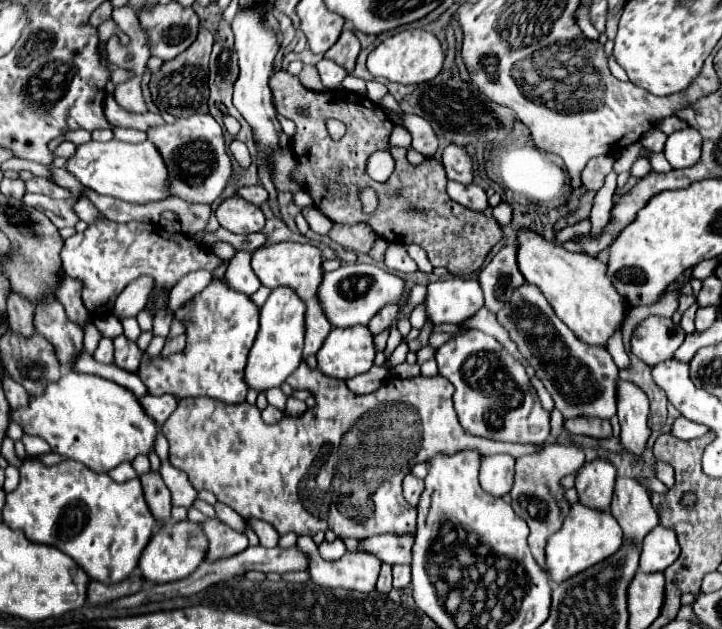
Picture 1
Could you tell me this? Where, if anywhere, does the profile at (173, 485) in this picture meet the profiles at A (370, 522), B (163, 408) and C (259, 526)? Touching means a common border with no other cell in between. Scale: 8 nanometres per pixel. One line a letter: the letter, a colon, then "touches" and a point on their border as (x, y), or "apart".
A: touches (185, 474)
B: apart
C: apart

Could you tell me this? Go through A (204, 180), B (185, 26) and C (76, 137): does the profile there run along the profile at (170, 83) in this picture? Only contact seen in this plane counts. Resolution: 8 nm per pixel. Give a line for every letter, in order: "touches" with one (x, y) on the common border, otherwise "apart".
A: touches (192, 114)
B: touches (187, 47)
C: apart

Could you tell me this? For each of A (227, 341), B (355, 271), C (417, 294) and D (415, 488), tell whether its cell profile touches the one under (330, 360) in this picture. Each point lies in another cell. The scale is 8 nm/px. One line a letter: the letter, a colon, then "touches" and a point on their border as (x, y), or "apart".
A: apart
B: touches (349, 326)
C: apart
D: apart

